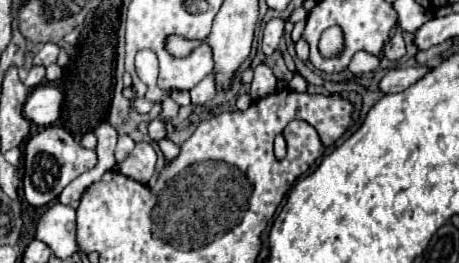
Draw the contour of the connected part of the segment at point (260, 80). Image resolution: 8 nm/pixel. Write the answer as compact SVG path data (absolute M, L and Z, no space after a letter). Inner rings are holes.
M264 63L256 65L254 67L254 79L252 79L252 85L250 85L250 97L256 101L260 97L266 97L270 95L272 91L276 91L276 77L272 73L272 69Z

